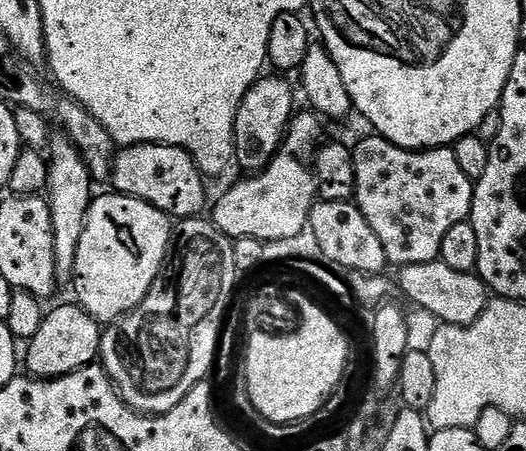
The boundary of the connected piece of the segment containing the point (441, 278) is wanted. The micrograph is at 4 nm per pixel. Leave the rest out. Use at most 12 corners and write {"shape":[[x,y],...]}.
{"shape":[[439,260],[399,267],[400,290],[446,326],[469,326],[490,291]]}

